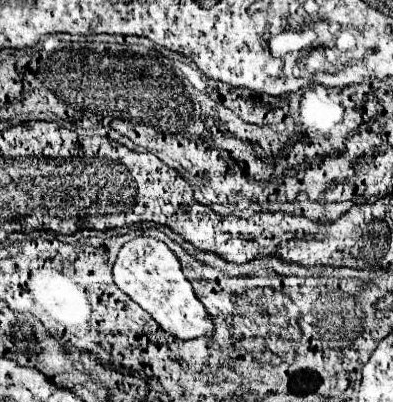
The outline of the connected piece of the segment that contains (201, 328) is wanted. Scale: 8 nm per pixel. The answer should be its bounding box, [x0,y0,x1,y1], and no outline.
[114,237,214,341]

